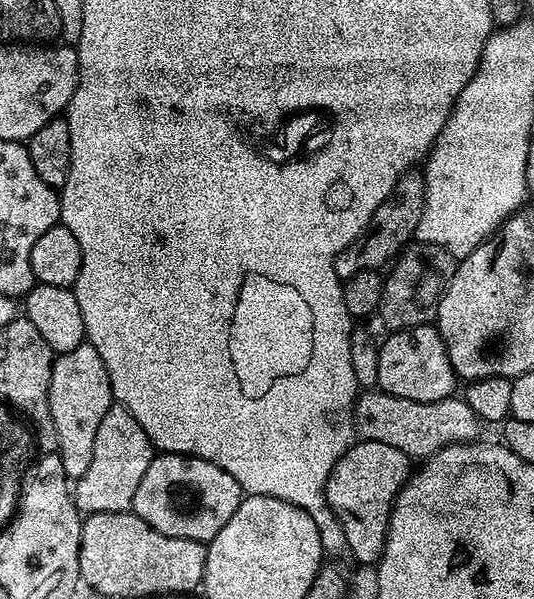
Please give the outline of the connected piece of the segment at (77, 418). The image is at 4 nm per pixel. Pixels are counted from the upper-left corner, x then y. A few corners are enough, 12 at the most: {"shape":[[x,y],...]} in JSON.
{"shape":[[85,341],[53,358],[48,404],[69,480],[90,466],[114,406]]}

